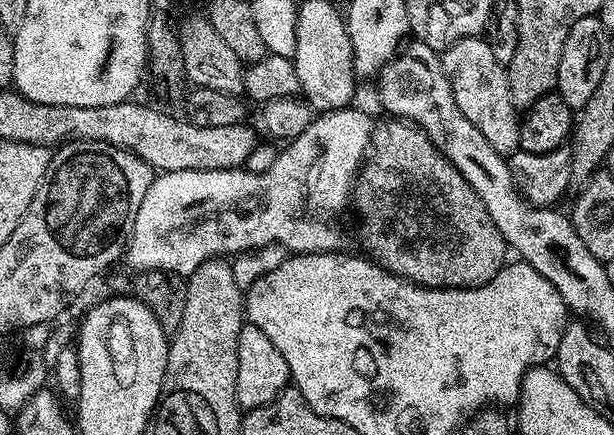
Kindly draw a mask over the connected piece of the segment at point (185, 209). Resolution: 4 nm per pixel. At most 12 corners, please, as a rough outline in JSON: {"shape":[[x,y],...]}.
{"shape":[[311,117],[264,172],[167,170],[125,261],[189,276],[343,249],[372,118]]}

